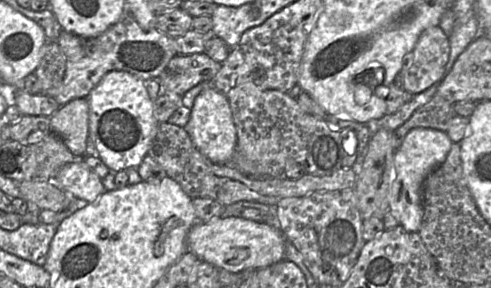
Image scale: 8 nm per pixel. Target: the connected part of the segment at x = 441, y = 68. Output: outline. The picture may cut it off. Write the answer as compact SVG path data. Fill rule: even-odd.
M432 26L424 30L419 36L413 50L406 56L406 60L402 66L402 88L406 92L415 95L425 91L433 84L439 84L445 74L449 53L448 37L440 26Z

